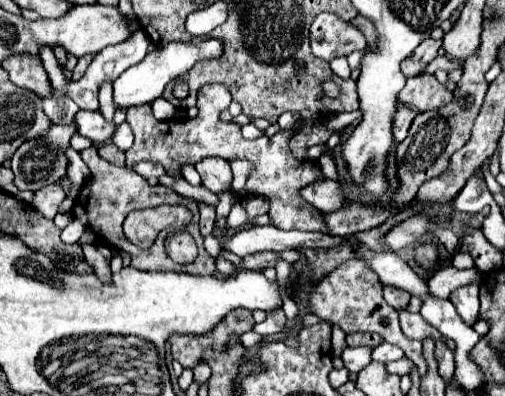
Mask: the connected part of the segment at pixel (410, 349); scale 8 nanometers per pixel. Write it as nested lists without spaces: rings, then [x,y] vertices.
[[[347,260],[339,268],[335,268],[327,278],[319,282],[319,286],[309,296],[311,310],[315,316],[329,320],[337,326],[341,326],[347,334],[349,332],[375,332],[385,342],[397,344],[405,356],[417,366],[419,374],[427,374],[427,362],[423,358],[423,344],[413,342],[403,336],[399,330],[399,314],[385,302],[383,298],[383,284],[379,282],[379,276],[361,260]]]

